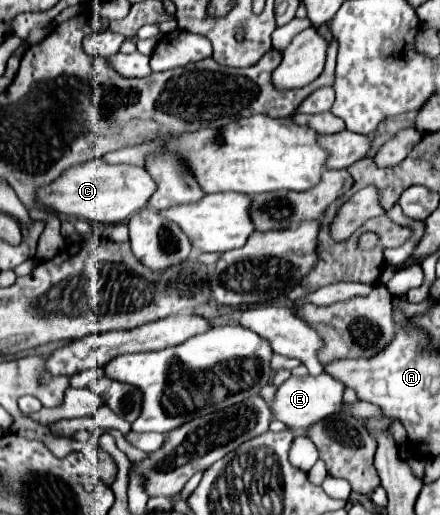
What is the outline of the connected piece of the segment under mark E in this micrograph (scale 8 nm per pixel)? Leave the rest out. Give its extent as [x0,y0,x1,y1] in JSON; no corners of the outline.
[270,372,346,432]

